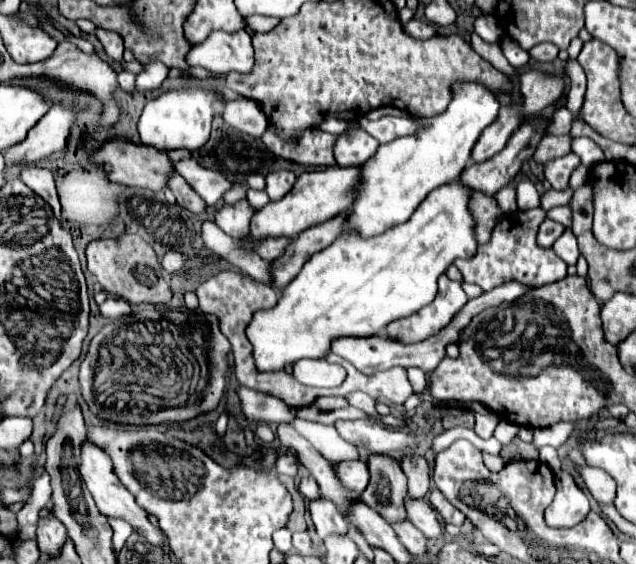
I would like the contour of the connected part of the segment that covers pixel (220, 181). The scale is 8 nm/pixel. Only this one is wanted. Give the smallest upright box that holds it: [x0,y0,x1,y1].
[174,159,234,205]

